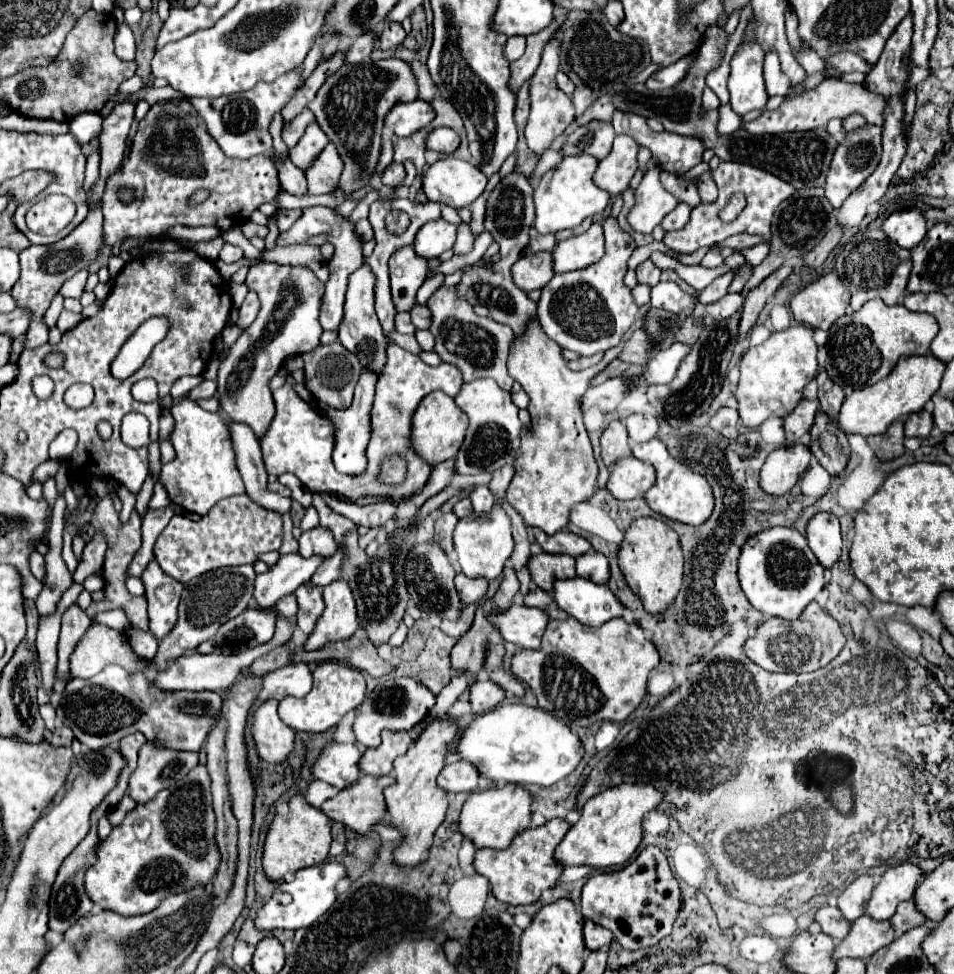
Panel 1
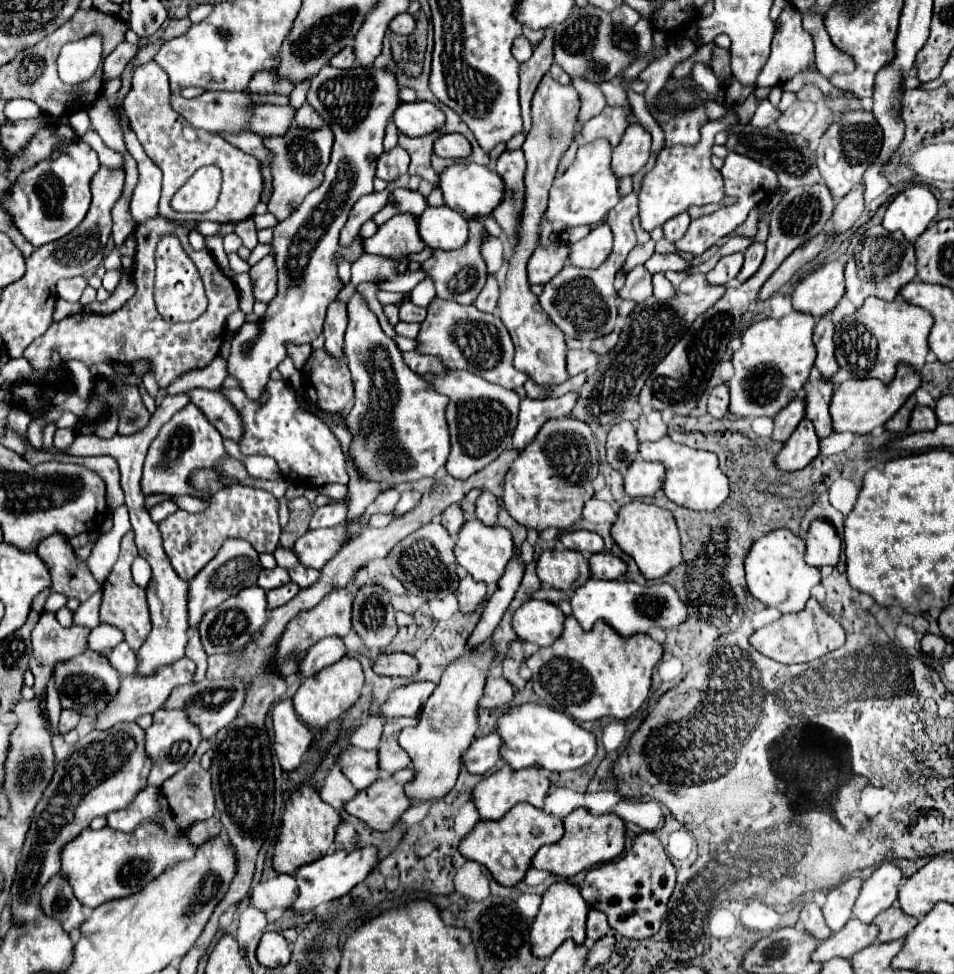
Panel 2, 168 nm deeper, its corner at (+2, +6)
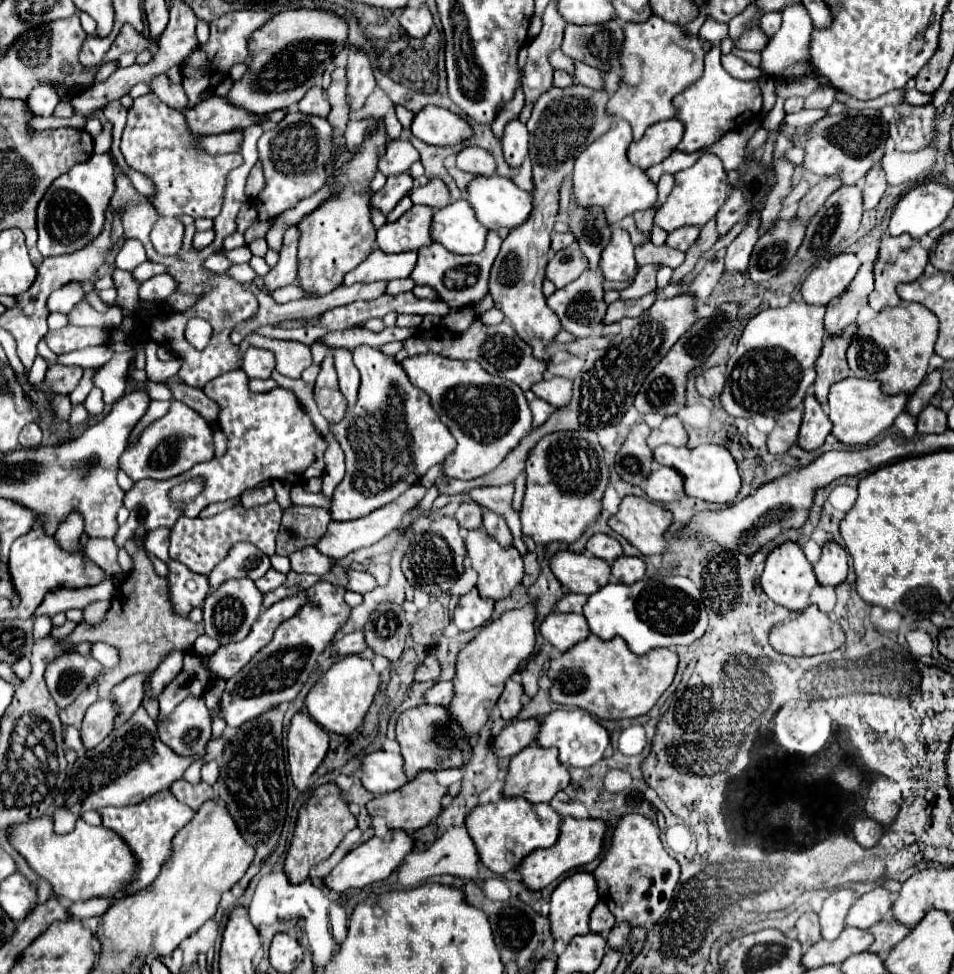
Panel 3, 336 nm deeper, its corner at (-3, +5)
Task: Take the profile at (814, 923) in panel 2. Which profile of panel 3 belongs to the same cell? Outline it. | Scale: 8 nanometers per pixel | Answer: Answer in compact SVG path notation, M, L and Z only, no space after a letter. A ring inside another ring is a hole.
M813 912L803 914L803 916L797 920L795 928L797 928L797 940L801 942L803 948L807 948L807 946L815 944L817 940L821 940L821 936L819 936L817 914L813 914Z

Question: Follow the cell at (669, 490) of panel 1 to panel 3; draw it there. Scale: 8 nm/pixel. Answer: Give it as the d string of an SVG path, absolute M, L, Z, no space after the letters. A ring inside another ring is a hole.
M703 444L703 446L697 446L693 450L659 446L659 448L655 448L655 462L661 466L671 466L683 474L687 496L707 500L707 502L715 502L715 504L729 504L739 494L741 478L737 472L737 464L725 446Z

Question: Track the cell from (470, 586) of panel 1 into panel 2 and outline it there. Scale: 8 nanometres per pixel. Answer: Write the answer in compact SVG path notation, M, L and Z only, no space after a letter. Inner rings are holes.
M466 575L458 583L456 597L458 597L458 603L460 603L460 611L472 613L486 599L486 585L478 583L470 575Z

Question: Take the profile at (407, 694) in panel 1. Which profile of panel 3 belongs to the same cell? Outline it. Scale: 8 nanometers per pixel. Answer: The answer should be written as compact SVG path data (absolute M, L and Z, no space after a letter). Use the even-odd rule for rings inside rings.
M435 682L431 690L425 692L427 704L443 704L447 706L453 698L453 682Z

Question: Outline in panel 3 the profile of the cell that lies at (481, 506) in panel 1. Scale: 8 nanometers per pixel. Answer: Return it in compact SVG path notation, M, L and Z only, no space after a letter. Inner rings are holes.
M485 512L483 514L483 526L485 526L487 534L493 540L497 540L503 548L513 548L513 536L511 536L511 530L509 530L505 518L501 518L495 512Z

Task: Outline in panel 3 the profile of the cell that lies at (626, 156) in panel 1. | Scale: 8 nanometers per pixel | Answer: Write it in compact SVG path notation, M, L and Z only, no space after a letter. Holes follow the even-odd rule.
M677 118L663 120L653 124L639 142L629 146L629 160L647 170L659 162L663 162L683 138L683 122Z

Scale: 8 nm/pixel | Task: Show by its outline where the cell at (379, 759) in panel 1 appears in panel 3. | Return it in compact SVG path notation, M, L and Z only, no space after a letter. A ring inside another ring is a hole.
M423 704L399 716L397 742L401 744L401 756L405 758L405 774L409 780L413 780L421 770L443 770L465 766L473 754L475 738L465 736L463 728L449 714L447 706Z

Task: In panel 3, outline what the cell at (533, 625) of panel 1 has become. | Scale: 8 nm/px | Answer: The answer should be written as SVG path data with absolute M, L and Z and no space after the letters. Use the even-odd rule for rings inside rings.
M549 614L541 624L541 634L557 650L567 652L571 646L583 642L591 630L583 614Z

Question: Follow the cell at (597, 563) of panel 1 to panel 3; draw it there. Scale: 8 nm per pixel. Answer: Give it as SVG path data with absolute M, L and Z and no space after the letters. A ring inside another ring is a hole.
M621 556L617 562L613 562L613 580L621 584L633 584L645 576L645 562L641 558L631 558L631 556Z

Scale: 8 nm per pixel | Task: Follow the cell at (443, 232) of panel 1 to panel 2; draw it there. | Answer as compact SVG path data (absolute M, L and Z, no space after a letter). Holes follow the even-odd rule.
M428 207L418 221L418 233L430 249L458 249L468 239L468 223L460 213L444 207Z

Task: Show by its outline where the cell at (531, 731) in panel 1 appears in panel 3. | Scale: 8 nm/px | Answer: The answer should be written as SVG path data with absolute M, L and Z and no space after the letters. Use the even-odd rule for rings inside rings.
M555 710L541 718L541 730L537 734L539 746L555 746L559 748L559 758L565 766L579 766L589 768L595 762L599 762L609 746L609 734L607 730L585 710Z

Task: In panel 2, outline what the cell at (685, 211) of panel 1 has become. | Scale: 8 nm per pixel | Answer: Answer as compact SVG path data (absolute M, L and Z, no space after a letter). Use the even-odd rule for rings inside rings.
M680 213L678 217L672 217L672 219L668 219L662 227L664 227L664 239L668 239L668 241L678 241L684 233L686 233L686 229L688 229L688 225L690 225L690 215L688 213Z

